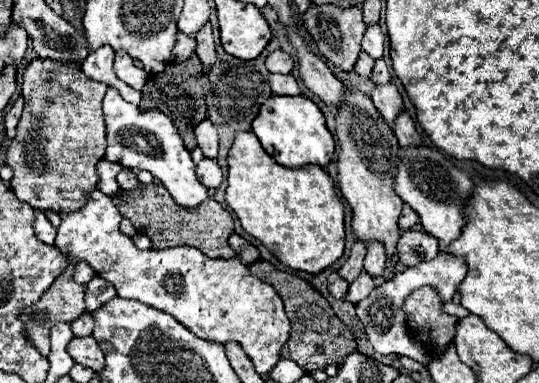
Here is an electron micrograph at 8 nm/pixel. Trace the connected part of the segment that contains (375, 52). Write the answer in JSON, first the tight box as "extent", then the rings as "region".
{"extent":[363,24,383,60],"region":[[[373,24],[367,28],[367,32],[363,36],[363,50],[375,60],[383,56],[383,34],[381,34],[379,24]]]}

